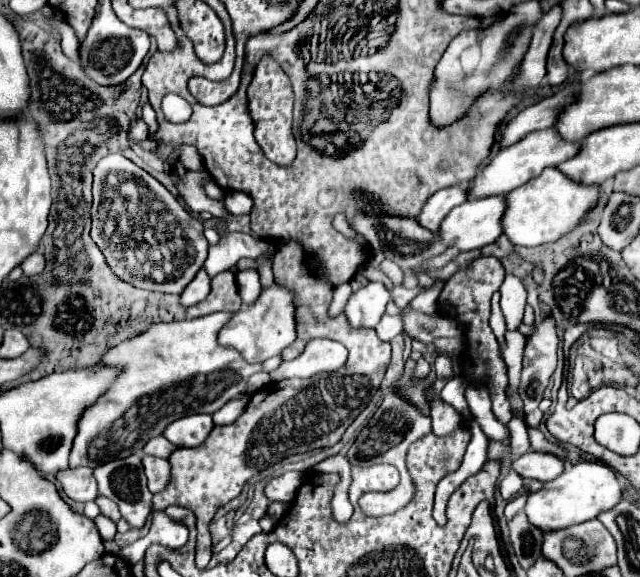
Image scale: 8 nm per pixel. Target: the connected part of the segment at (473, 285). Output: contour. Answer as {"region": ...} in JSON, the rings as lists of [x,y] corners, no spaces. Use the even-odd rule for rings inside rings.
{"region":[[[478,257],[466,269],[456,271],[446,281],[446,287],[444,287],[444,291],[438,299],[440,311],[466,327],[468,347],[462,353],[462,357],[470,359],[470,361],[462,361],[464,377],[468,381],[480,381],[482,385],[488,385],[494,415],[502,423],[512,419],[512,409],[510,409],[510,403],[504,395],[504,387],[508,383],[508,377],[506,377],[506,365],[500,359],[500,345],[498,345],[498,341],[496,341],[496,337],[494,337],[494,333],[488,325],[488,319],[490,319],[490,299],[492,299],[494,291],[498,291],[498,287],[502,285],[504,275],[506,275],[506,271],[496,257]]]}

